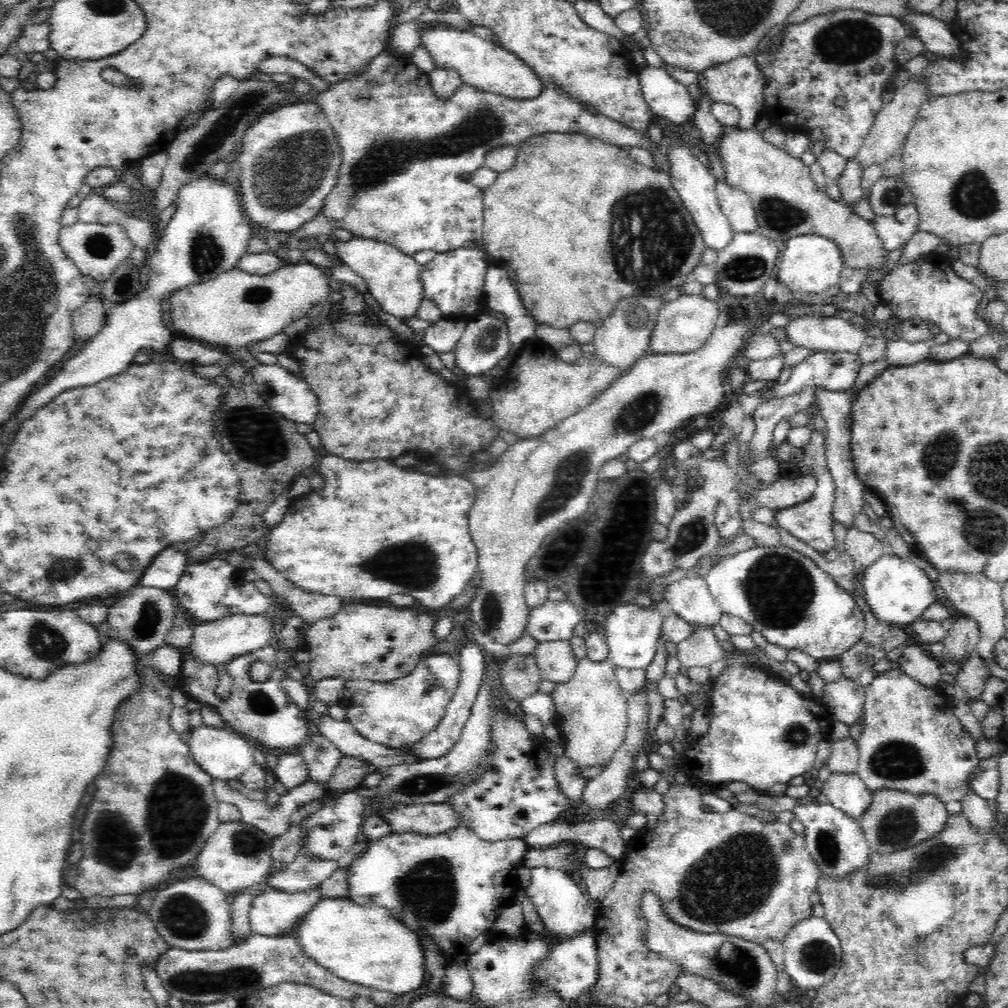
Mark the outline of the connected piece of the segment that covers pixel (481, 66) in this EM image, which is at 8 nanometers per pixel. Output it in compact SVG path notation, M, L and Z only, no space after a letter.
M426 26L420 34L421 45L429 50L435 68L450 68L459 72L463 84L501 94L508 98L536 98L543 91L542 81L525 62L495 40L484 40L471 30L457 30L449 26Z

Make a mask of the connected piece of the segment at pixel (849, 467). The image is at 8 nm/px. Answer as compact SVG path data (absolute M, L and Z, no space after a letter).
M880 358L877 362L864 364L856 378L856 386L846 392L829 392L824 388L816 386L816 404L820 410L821 423L827 431L826 442L826 464L832 473L832 479L836 483L836 496L833 505L833 520L836 523L842 523L846 528L855 527L855 519L863 512L865 503L864 492L865 486L860 483L856 469L853 463L851 448L851 411L855 399L860 391L863 390L876 376L886 371L890 366L887 358Z

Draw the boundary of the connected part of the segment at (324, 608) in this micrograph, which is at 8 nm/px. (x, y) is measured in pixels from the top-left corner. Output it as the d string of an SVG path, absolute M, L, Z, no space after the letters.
M264 558L252 560L250 568L255 571L257 577L270 584L274 594L282 596L290 604L295 614L303 618L305 625L330 618L338 614L342 608L342 597L307 593L290 582Z

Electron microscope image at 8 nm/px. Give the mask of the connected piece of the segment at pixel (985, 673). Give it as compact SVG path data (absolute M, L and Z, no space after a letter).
M975 651L955 676L955 686L960 686L960 688L966 690L969 700L978 700L982 692L984 692L986 680L990 676L991 672L988 663Z

